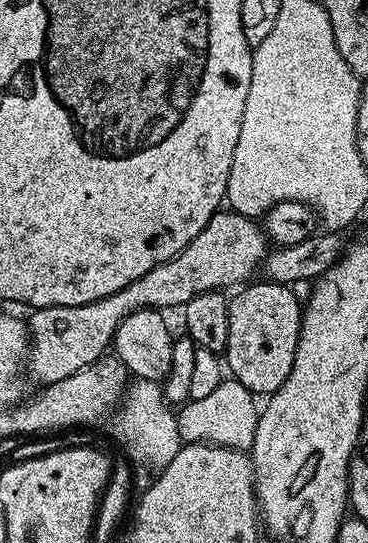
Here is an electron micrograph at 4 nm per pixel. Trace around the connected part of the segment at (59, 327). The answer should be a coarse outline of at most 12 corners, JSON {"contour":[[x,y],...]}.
{"contour":[[219,211],[172,259],[104,299],[35,309],[45,387],[103,360],[128,315],[181,310],[262,268],[255,218]]}

